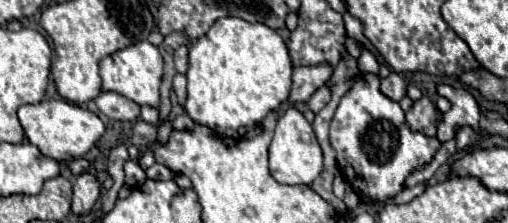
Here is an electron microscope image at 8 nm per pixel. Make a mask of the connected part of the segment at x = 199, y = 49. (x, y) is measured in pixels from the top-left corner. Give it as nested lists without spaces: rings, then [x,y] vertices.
[[[225,17],[225,19],[217,19],[215,25],[203,35],[199,37],[197,41],[191,43],[189,47],[189,67],[187,67],[187,99],[185,99],[185,111],[187,115],[195,121],[195,123],[203,123],[207,125],[209,129],[213,129],[217,135],[221,137],[235,137],[237,135],[237,129],[239,127],[253,127],[255,123],[263,121],[265,115],[273,109],[277,109],[287,97],[289,97],[289,91],[291,91],[291,57],[287,53],[287,45],[285,41],[279,37],[277,31],[273,31],[271,27],[263,25],[263,23],[249,23],[249,21],[243,21],[239,17]]]

